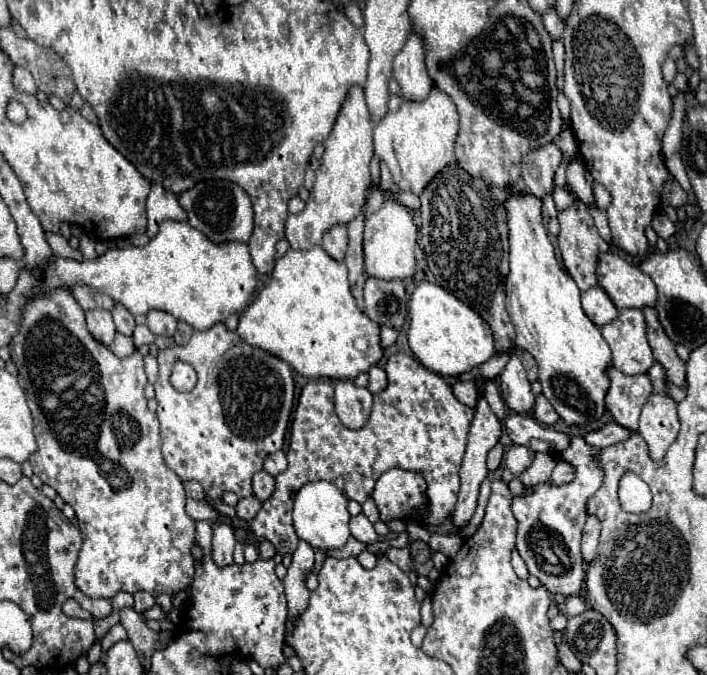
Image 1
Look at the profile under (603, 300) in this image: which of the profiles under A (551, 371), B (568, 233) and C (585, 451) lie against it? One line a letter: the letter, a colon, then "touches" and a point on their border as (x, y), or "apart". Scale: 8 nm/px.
A: touches (586, 314)
B: touches (588, 288)
C: apart

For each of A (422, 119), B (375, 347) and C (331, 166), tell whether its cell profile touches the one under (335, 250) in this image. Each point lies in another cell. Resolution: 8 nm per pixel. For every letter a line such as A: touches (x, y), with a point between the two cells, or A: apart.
A: apart
B: touches (330, 255)
C: touches (328, 229)

